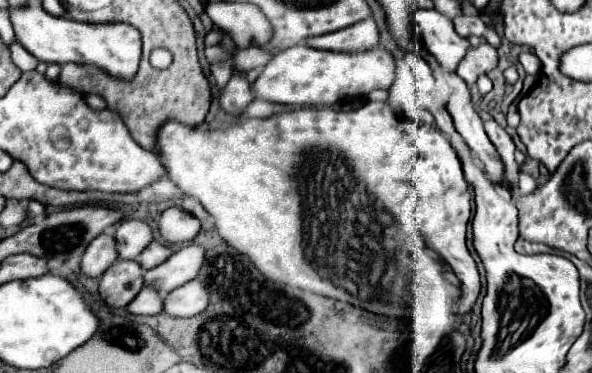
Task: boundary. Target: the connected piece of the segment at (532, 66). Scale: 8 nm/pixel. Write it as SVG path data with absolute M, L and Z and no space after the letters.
M526 51L526 53L520 53L520 57L518 57L518 59L520 59L520 64L523 66L527 74L539 74L541 63L535 54L528 53L528 51Z

